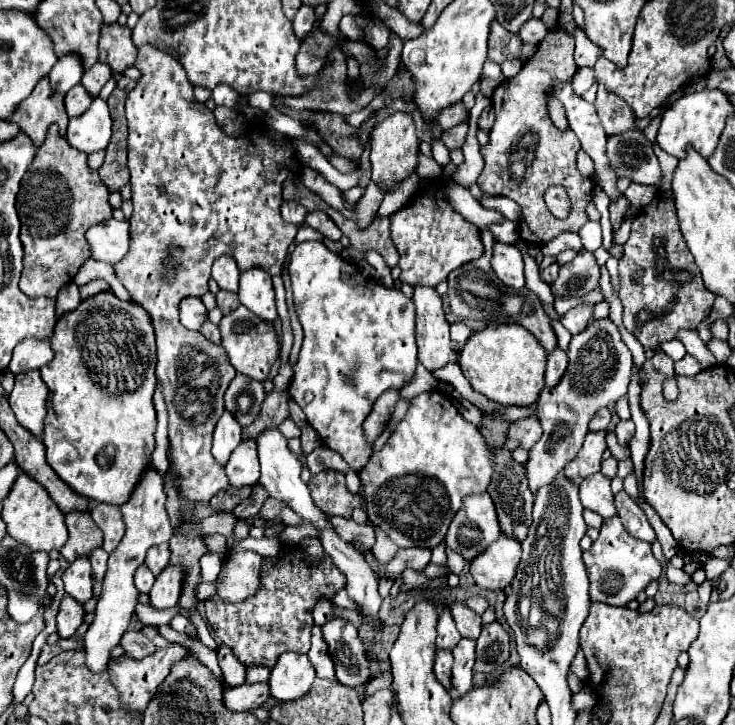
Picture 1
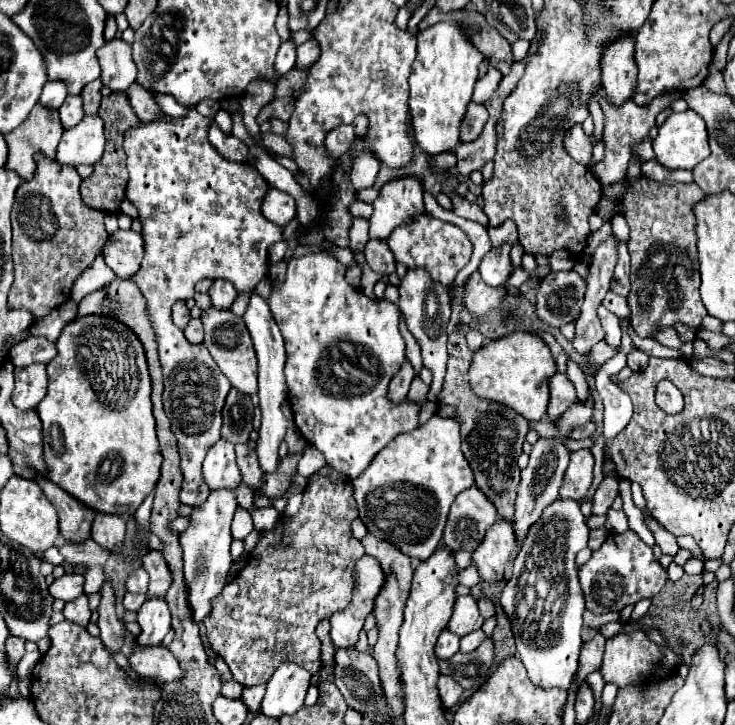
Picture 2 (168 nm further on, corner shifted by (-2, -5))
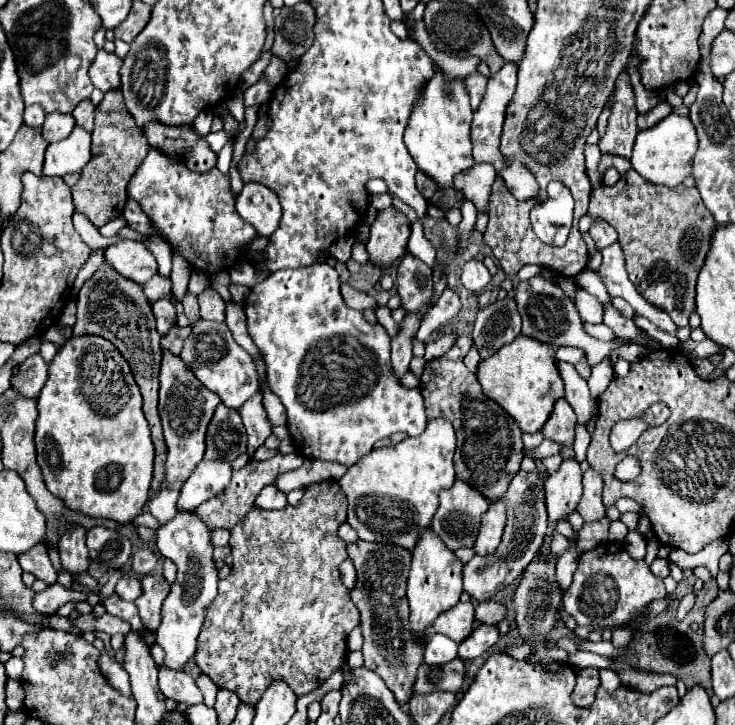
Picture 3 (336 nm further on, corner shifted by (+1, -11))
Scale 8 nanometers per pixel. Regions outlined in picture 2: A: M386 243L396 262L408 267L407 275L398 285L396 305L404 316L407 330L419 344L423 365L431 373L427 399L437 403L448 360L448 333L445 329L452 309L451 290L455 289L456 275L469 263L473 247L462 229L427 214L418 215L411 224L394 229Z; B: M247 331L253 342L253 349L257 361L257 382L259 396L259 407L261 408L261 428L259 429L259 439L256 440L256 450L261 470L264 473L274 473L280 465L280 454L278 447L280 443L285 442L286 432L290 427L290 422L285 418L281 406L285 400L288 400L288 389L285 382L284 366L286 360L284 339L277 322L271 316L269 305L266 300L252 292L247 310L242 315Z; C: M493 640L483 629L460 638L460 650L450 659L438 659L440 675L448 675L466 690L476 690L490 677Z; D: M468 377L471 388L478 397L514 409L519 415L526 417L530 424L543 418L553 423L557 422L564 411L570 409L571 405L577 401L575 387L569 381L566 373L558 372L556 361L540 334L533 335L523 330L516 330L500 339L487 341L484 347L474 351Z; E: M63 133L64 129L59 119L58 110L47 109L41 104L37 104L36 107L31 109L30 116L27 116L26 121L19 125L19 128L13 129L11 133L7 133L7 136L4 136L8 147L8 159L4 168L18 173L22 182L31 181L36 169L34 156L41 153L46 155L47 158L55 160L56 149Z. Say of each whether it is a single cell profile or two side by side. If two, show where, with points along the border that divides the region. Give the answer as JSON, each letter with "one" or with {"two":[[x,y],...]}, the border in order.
{"A":{"two":[[408,268],[421,266],[432,278],[451,289]]},"B":"one","C":{"two":[[487,635],[470,652],[459,650]]},"D":{"two":[[558,372],[548,381],[549,400],[545,417]]},"E":"one"}

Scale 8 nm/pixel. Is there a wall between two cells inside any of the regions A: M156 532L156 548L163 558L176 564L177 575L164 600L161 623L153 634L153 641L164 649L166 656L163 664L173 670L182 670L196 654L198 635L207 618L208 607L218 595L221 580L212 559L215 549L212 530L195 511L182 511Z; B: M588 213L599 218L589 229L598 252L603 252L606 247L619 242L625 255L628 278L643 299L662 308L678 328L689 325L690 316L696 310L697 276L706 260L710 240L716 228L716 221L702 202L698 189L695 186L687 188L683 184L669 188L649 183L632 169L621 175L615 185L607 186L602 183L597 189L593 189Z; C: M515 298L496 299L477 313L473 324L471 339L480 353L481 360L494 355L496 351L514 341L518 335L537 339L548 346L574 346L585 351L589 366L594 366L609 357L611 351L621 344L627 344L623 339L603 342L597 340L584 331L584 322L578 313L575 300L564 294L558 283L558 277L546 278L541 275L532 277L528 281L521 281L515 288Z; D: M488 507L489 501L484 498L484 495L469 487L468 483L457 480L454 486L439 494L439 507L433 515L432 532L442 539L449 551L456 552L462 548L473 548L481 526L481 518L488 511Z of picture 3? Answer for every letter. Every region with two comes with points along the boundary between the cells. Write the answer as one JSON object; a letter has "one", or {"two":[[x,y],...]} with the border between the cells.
{"A":"one","B":{"two":[[599,220],[605,220],[613,228],[617,234],[617,241]]},"C":{"two":[[515,297],[517,311],[521,316],[521,333]]},"D":"one"}

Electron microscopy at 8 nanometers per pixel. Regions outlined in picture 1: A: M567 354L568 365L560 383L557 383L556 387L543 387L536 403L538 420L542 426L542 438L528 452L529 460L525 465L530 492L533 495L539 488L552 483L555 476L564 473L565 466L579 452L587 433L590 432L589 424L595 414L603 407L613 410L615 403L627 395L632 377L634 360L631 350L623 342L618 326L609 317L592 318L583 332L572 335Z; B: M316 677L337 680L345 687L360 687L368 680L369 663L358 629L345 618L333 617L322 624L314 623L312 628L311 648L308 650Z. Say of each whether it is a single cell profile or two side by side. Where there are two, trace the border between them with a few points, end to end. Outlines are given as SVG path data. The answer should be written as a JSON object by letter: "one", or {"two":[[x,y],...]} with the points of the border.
{"A":"one","B":{"two":[[320,624],[322,640],[327,646],[327,653],[333,664],[333,671],[337,679]]}}

